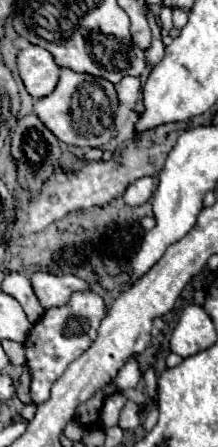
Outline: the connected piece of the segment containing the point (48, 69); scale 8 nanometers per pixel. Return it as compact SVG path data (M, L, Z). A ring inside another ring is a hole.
M30 46L18 54L18 70L34 100L48 96L60 78L60 66L54 62L54 56L40 46Z

